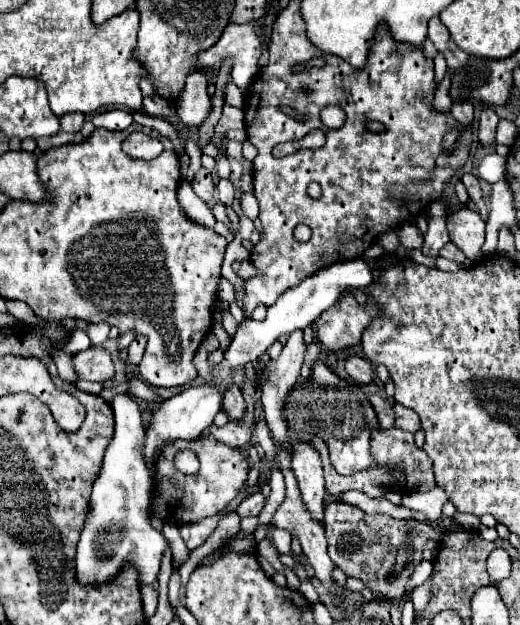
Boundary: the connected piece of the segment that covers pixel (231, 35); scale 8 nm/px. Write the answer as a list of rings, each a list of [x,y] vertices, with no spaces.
[[[228,24],[216,46],[198,54],[198,62],[208,68],[218,68],[224,58],[232,60],[232,78],[236,86],[244,88],[258,74],[258,58],[260,58],[260,24]]]

